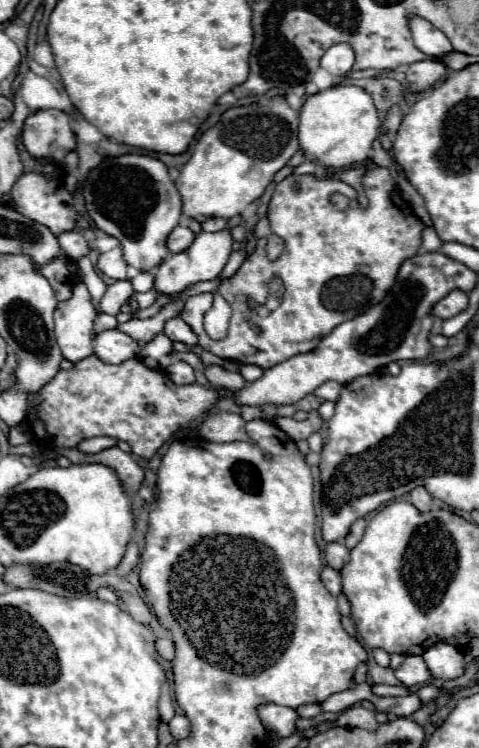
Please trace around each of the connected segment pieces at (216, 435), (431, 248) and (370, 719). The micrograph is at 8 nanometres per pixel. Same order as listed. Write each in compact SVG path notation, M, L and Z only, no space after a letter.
M213 412L199 426L199 434L209 442L245 440L245 420L233 412Z
M425 228L425 230L423 230L423 248L425 248L427 252L439 252L441 246L443 246L443 242L437 238L435 230L433 230L433 228Z
M353 706L347 708L337 720L337 726L357 726L357 728L365 728L365 730L375 730L377 728L377 720L375 720L375 710L363 708L363 706Z

